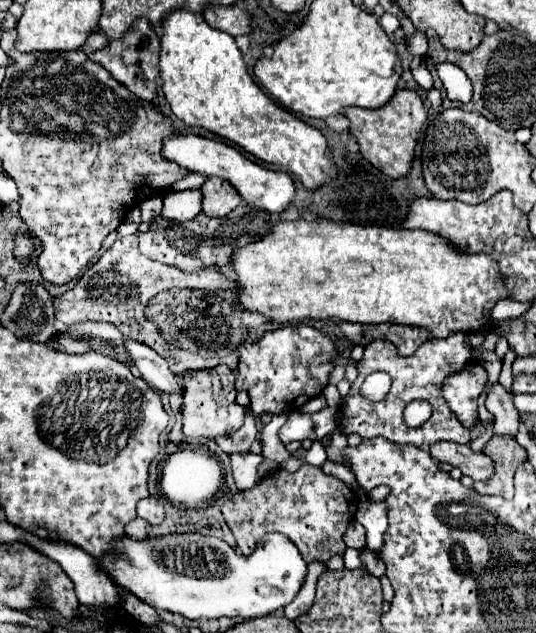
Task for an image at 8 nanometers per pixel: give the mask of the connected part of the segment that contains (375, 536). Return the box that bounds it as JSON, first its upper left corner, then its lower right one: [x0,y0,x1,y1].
[355,496,387,552]

